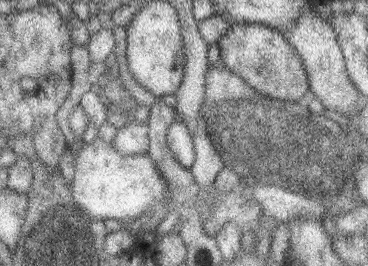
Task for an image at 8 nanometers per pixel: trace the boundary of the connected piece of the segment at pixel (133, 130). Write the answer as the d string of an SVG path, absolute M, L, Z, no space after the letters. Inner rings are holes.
M128 121L116 130L114 138L109 143L121 156L143 154L148 149L147 131L146 123Z

